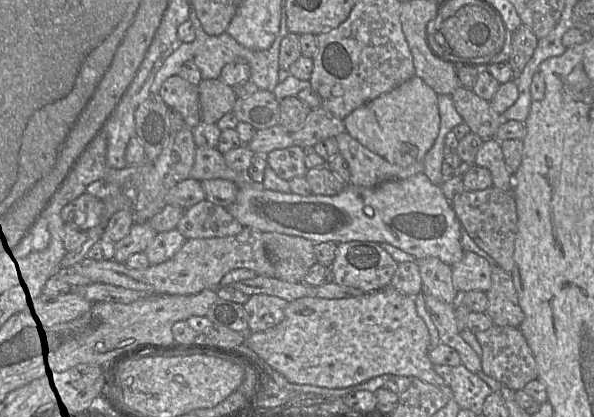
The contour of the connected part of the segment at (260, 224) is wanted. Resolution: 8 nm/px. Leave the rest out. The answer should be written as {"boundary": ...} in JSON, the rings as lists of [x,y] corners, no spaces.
{"boundary":[[[423,172],[371,188],[348,184],[334,196],[301,196],[247,183],[239,186],[236,200],[227,210],[244,227],[263,233],[303,237],[314,244],[351,241],[388,243],[415,259],[435,257],[449,266],[459,262],[464,255],[462,226],[450,201],[445,198],[440,186],[433,184]]]}

